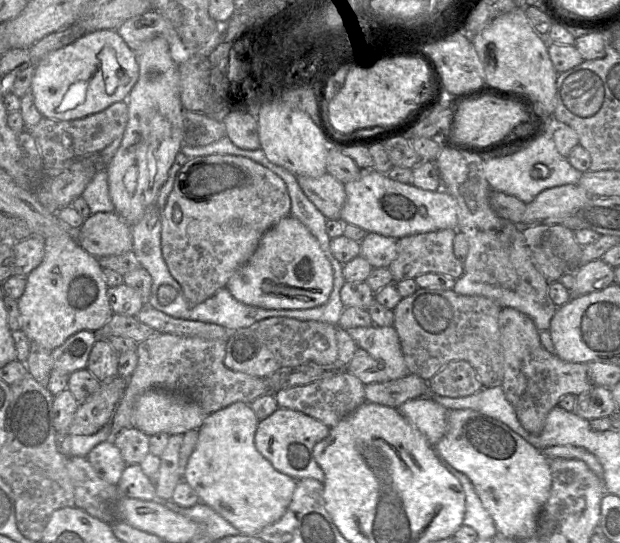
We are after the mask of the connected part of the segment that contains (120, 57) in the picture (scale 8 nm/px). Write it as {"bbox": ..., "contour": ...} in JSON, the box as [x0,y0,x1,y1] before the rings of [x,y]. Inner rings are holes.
{"bbox":[30,30,139,121],"contour":[[[98,30],[47,54],[34,65],[30,92],[43,118],[70,121],[126,101],[139,77],[135,53],[116,30]]]}

